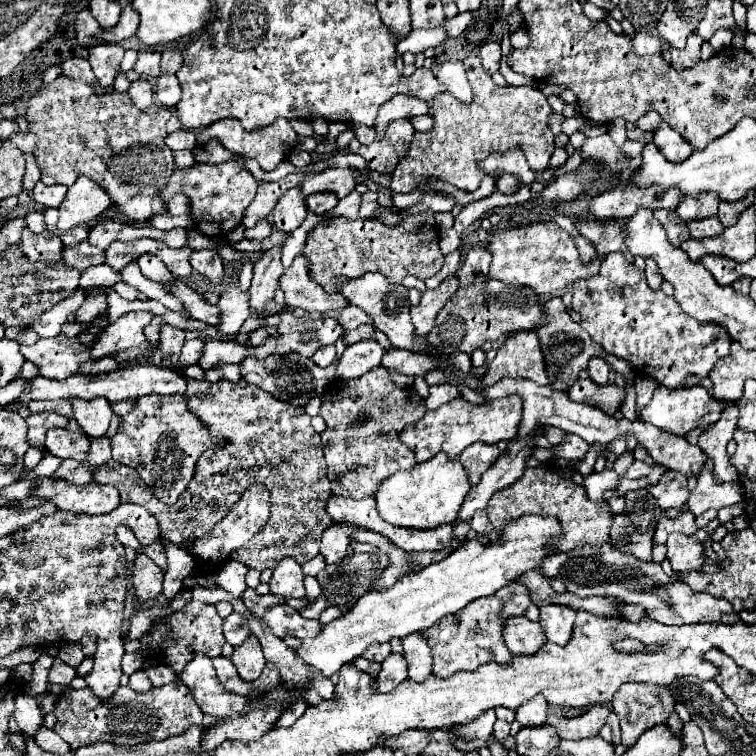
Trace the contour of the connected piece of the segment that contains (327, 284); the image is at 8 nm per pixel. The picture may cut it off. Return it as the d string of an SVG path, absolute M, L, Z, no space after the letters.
M434 211L426 213L416 213L416 215L406 215L396 227L386 225L384 221L372 219L372 217L358 217L354 221L350 219L336 219L328 223L320 223L314 229L308 231L306 245L304 245L304 255L310 261L310 277L324 287L328 293L340 293L340 281L356 279L364 275L366 271L380 271L384 277L388 277L395 284L401 284L406 275L414 275L418 279L428 279L434 273L440 271L444 263L444 255L438 249L438 229L434 225Z

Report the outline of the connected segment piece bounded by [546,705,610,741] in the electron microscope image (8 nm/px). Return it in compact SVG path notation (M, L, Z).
M594 705L584 715L572 717L572 719L550 713L546 723L558 731L560 739L578 741L578 739L586 739L586 737L596 737L598 731L602 729L602 725L606 723L608 713L610 713L608 705Z

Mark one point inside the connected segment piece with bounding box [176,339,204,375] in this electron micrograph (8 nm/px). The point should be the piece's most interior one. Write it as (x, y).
(191, 351)

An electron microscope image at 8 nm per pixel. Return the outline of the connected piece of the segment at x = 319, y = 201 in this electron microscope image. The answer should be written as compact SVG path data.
M320 191L316 195L308 195L308 209L316 215L324 215L336 205L338 205L338 199L336 195L332 195L332 191Z

